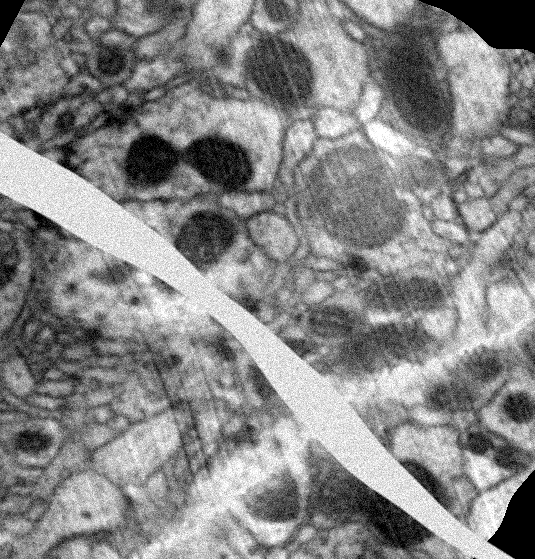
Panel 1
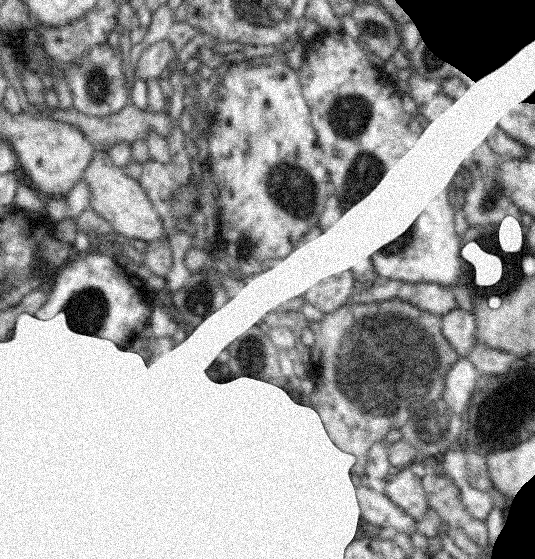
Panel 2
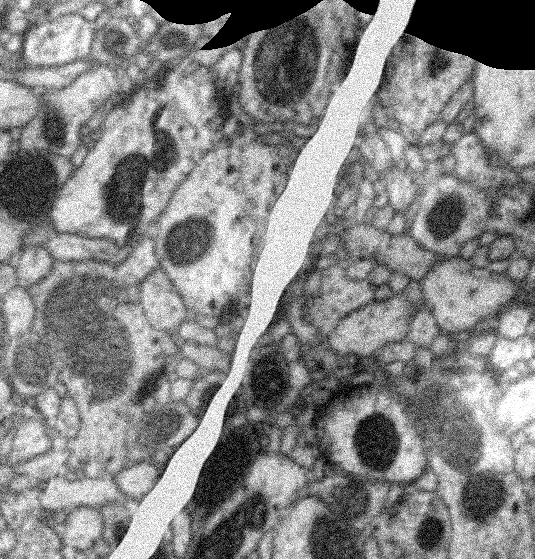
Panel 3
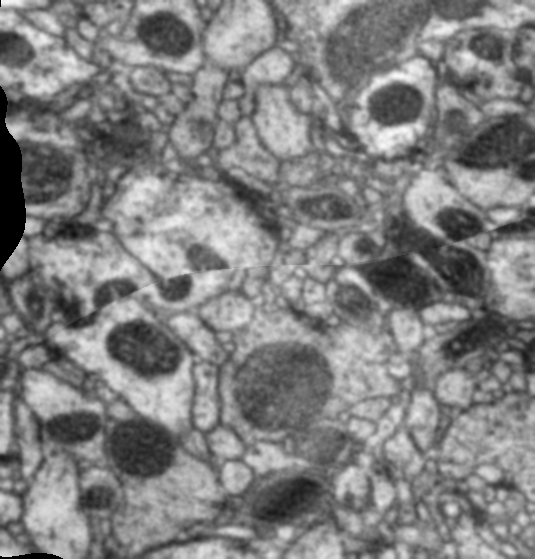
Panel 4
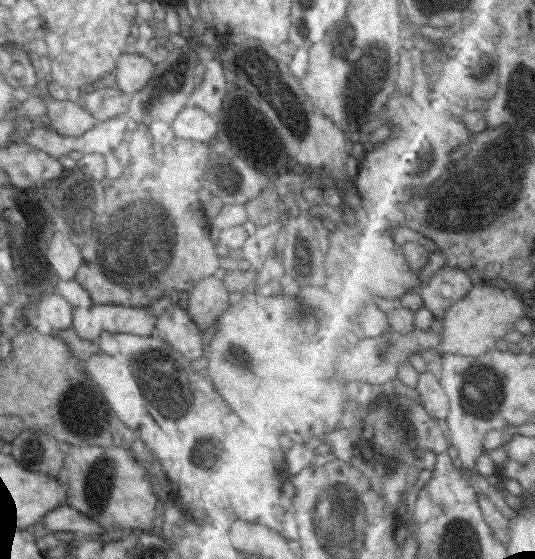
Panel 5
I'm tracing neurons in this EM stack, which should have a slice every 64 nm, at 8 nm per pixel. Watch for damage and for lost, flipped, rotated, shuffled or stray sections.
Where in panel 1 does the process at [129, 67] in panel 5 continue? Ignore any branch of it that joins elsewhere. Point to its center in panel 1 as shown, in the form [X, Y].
[508, 302]

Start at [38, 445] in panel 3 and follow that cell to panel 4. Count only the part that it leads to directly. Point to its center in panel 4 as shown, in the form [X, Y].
[398, 450]

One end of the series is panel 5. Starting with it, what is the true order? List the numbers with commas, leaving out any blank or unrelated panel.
5, 4, 3, 2, 1

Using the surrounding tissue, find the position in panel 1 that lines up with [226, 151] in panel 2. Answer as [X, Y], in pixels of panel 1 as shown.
[131, 322]

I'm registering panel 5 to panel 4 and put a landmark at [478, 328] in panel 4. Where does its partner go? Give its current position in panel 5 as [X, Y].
[200, 50]

